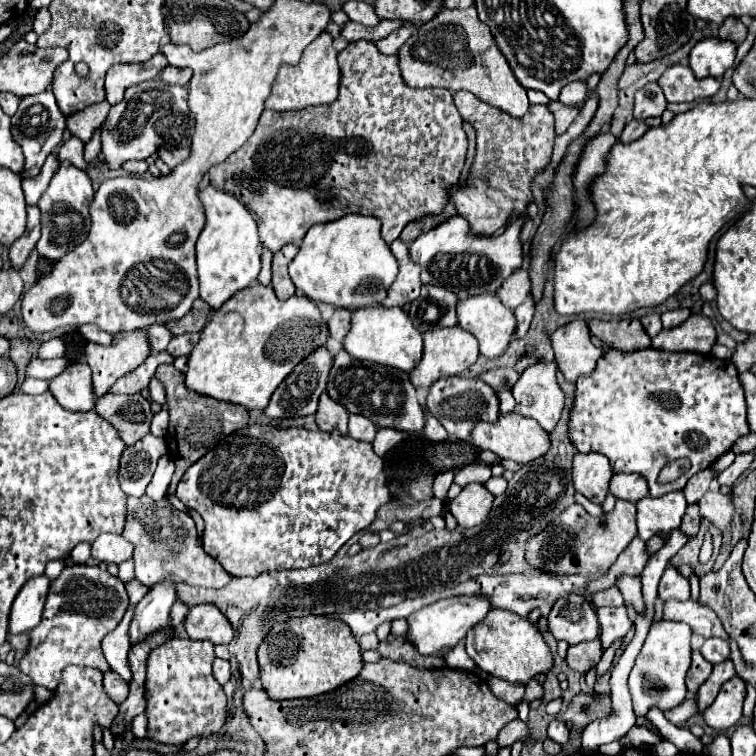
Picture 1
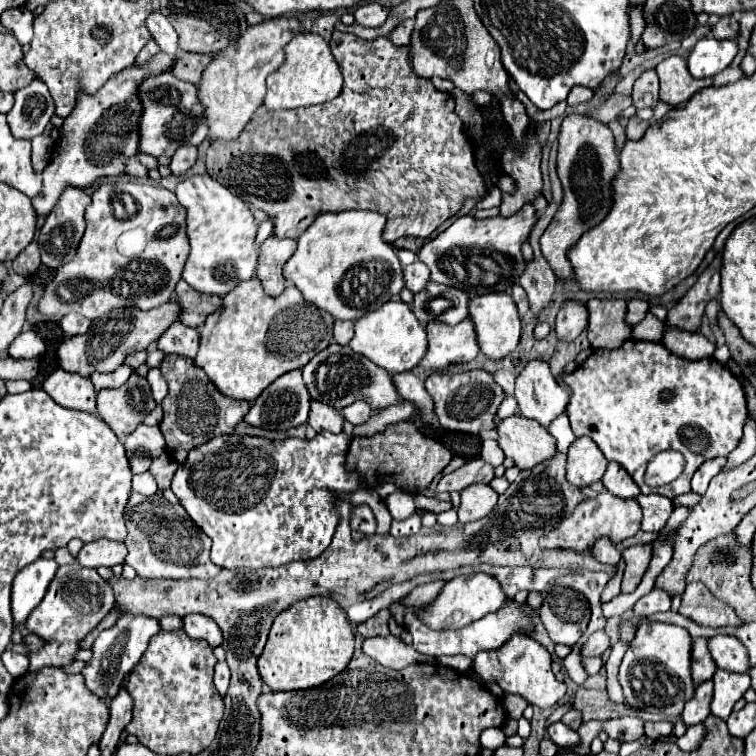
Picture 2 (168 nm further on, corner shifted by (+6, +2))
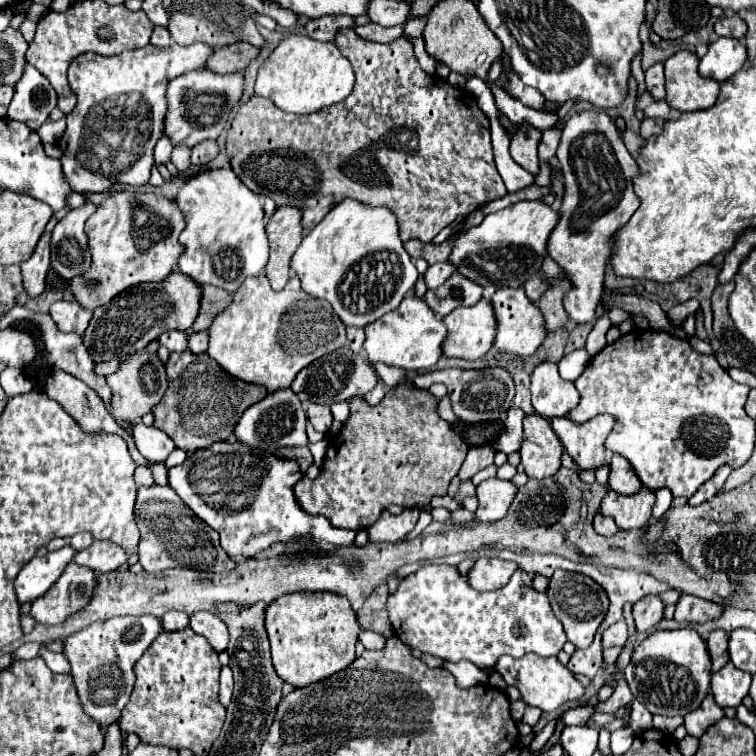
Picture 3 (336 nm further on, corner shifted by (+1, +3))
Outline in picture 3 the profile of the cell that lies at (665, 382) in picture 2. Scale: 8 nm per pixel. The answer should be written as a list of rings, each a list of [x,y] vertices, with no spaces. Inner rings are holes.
[[[634,329],[634,331],[626,333],[626,335],[622,335],[618,341],[606,345],[598,355],[594,355],[594,357],[590,359],[588,367],[586,367],[584,373],[574,381],[574,385],[576,385],[576,389],[578,389],[578,393],[580,393],[580,403],[578,403],[578,407],[574,407],[574,409],[568,413],[568,419],[582,425],[582,423],[590,421],[590,419],[596,417],[596,415],[602,415],[602,413],[612,415],[616,421],[614,421],[614,429],[610,431],[610,435],[608,435],[608,439],[606,439],[606,449],[612,451],[612,453],[622,455],[624,459],[628,459],[630,465],[634,467],[636,475],[640,477],[642,485],[644,485],[646,489],[650,489],[650,491],[656,491],[656,489],[660,489],[660,487],[668,487],[674,497],[688,497],[688,499],[690,499],[690,497],[694,495],[694,491],[698,491],[698,487],[700,487],[702,483],[706,483],[710,477],[714,477],[714,473],[716,473],[716,469],[718,469],[720,465],[728,463],[732,469],[736,469],[736,467],[744,465],[744,461],[746,461],[746,459],[752,455],[752,451],[754,451],[754,421],[752,421],[752,419],[746,415],[746,411],[744,411],[744,405],[746,405],[750,387],[748,387],[748,385],[742,385],[742,383],[736,383],[736,381],[728,375],[728,371],[720,367],[720,363],[716,361],[716,357],[698,353],[694,347],[690,347],[688,341],[676,339],[676,337],[672,337],[670,333],[652,331],[652,329],[648,329],[648,331]]]

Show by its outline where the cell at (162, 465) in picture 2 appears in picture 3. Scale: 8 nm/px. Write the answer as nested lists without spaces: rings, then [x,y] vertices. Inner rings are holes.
[[[54,371],[54,373],[48,377],[48,381],[46,381],[46,393],[48,393],[48,397],[52,397],[56,403],[60,403],[62,409],[64,409],[66,413],[70,413],[70,415],[76,419],[76,423],[78,423],[84,431],[88,431],[88,433],[94,433],[94,431],[106,431],[106,433],[121,435],[126,441],[130,455],[132,459],[134,459],[136,465],[148,465],[148,467],[152,465],[146,457],[140,455],[140,451],[136,449],[134,439],[127,434],[126,429],[120,427],[120,425],[114,421],[114,417],[108,413],[104,401],[100,399],[100,395],[98,395],[94,389],[90,389],[84,381],[80,381],[78,377],[70,375],[70,373]]]

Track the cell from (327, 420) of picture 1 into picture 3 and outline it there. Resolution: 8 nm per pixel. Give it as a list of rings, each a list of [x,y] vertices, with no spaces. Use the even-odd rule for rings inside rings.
[[[310,403],[308,405],[308,421],[314,425],[316,431],[328,433],[332,427],[332,411],[328,405],[318,405],[318,403]]]

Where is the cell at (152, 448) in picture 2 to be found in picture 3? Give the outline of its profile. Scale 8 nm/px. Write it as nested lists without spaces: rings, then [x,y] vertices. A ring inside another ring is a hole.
[[[136,423],[132,427],[132,435],[134,435],[138,451],[154,463],[166,461],[166,457],[174,449],[174,441],[158,427],[146,427],[144,423]]]

